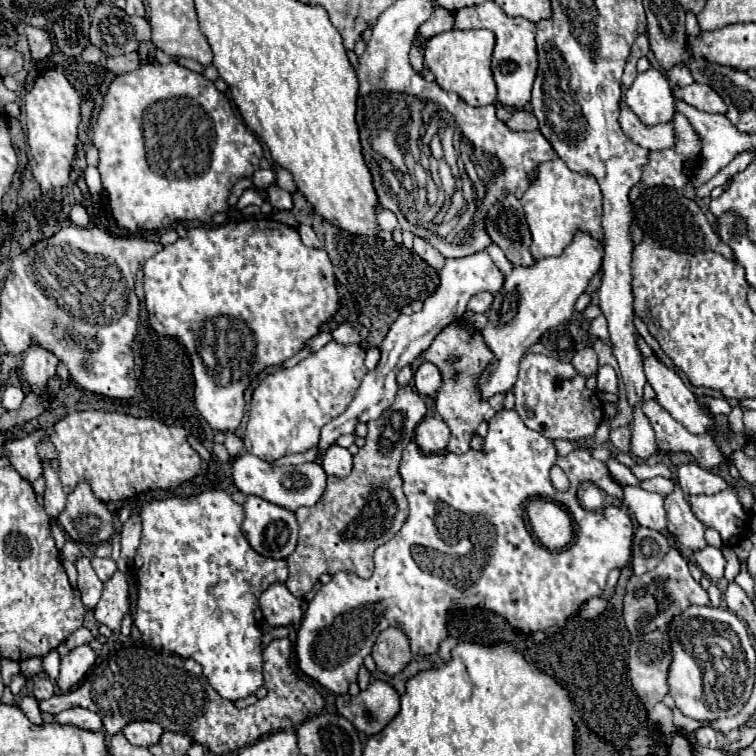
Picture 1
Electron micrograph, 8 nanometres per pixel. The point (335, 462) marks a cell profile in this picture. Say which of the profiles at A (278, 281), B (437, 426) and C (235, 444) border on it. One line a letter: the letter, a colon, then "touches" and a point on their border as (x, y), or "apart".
A: apart
B: apart
C: apart

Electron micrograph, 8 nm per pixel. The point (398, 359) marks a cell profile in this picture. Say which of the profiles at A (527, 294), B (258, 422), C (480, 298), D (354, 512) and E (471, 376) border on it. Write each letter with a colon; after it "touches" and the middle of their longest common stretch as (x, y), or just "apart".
A: touches (501, 287)
B: touches (342, 412)
C: touches (476, 293)
D: touches (387, 407)
E: touches (437, 335)

